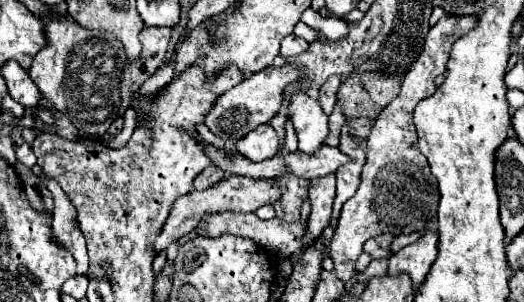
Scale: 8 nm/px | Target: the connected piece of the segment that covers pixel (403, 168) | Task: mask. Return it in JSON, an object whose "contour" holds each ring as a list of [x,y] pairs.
{"contour":[[[444,16],[426,36],[423,50],[402,81],[402,90],[376,118],[366,138],[366,164],[356,194],[342,206],[338,226],[330,242],[334,272],[342,282],[354,276],[354,262],[362,254],[368,238],[390,232],[392,236],[422,232],[434,220],[438,210],[438,188],[426,188],[426,158],[416,146],[416,128],[412,122],[414,106],[436,90],[434,78],[444,74],[448,48],[458,36],[464,36],[476,24],[474,16]]]}

